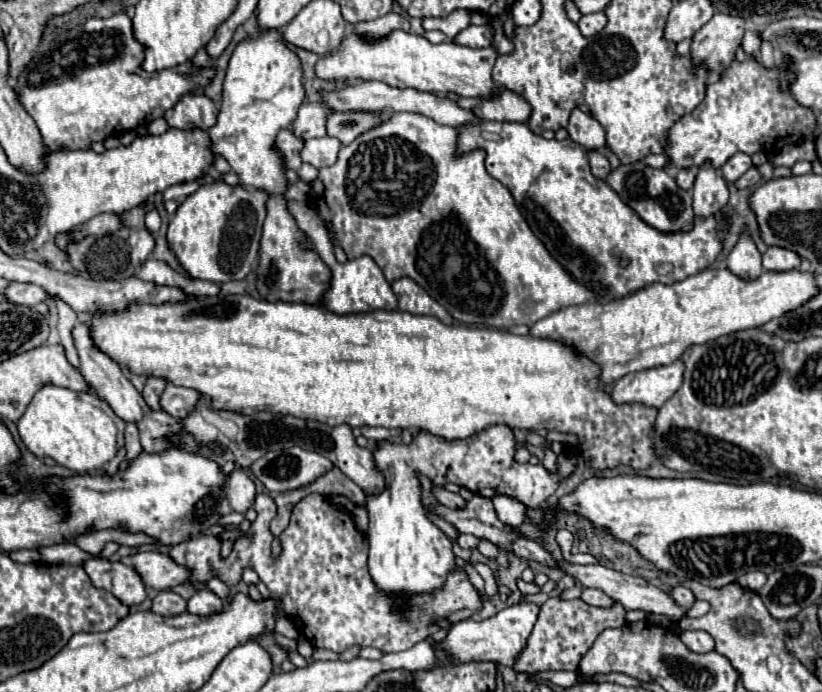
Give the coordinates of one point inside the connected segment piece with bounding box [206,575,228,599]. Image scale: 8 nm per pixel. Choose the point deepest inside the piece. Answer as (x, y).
(214, 584)

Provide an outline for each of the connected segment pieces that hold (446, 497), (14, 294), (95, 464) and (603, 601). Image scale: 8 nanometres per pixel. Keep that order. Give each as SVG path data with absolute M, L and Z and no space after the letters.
M434 485L432 493L434 493L436 501L442 503L442 505L446 505L446 507L464 507L464 499L458 493L446 491L442 485Z
M10 283L2 293L6 295L8 303L26 305L26 307L42 303L48 297L48 293L42 287L32 285L32 283Z
M44 385L34 395L26 413L18 421L20 439L24 441L24 445L36 457L52 457L56 463L60 463L60 465L64 465L64 467L68 467L76 473L86 473L86 471L100 469L110 459L114 459L114 455L118 453L118 439L120 439L120 445L124 443L124 427L126 427L126 423L98 395L94 395L90 391L80 391L78 393L78 391L56 387L56 385Z
M584 589L584 593L580 595L588 605L596 605L596 607L612 607L614 599L610 599L604 591L600 589Z

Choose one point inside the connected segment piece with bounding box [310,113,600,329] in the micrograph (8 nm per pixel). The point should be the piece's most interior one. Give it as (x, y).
(398, 194)

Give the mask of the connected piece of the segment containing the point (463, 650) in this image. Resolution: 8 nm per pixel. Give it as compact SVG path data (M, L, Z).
M518 603L518 605L502 609L498 615L484 619L480 623L474 623L472 619L458 621L452 625L452 629L448 631L448 637L440 645L448 649L456 661L480 659L480 661L494 661L494 663L512 667L514 659L518 659L518 655L522 653L522 647L526 647L526 639L530 637L530 631L534 629L534 623L538 621L538 611L540 611L540 605L536 603Z

